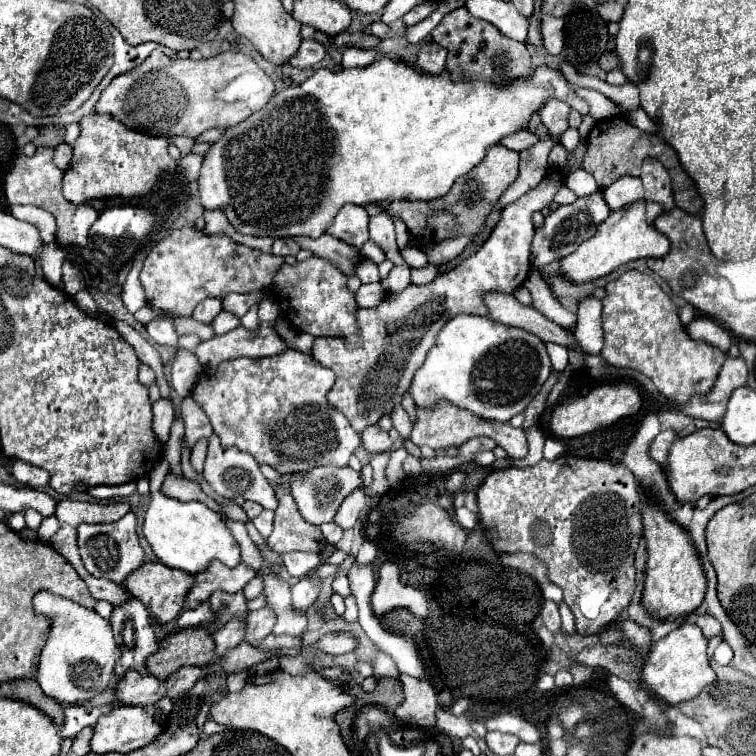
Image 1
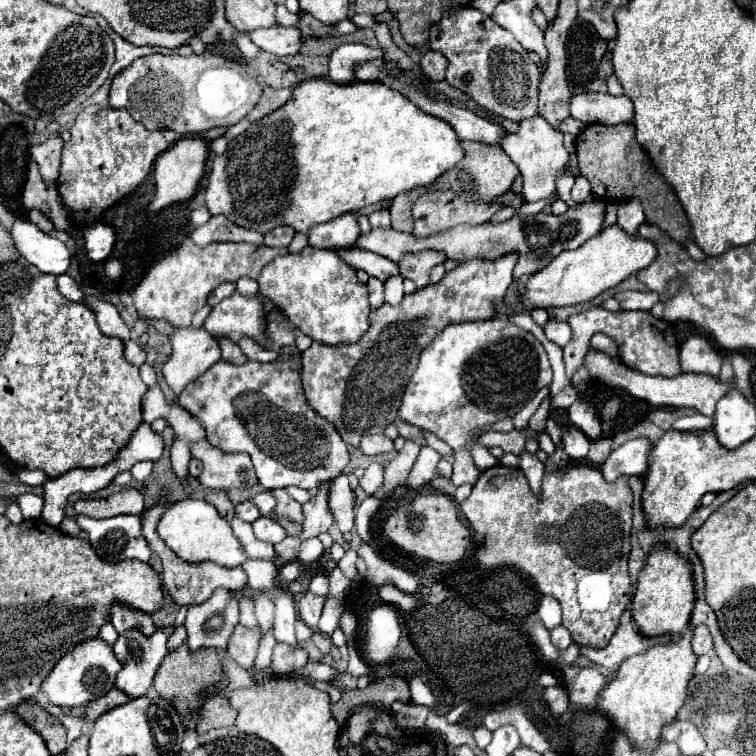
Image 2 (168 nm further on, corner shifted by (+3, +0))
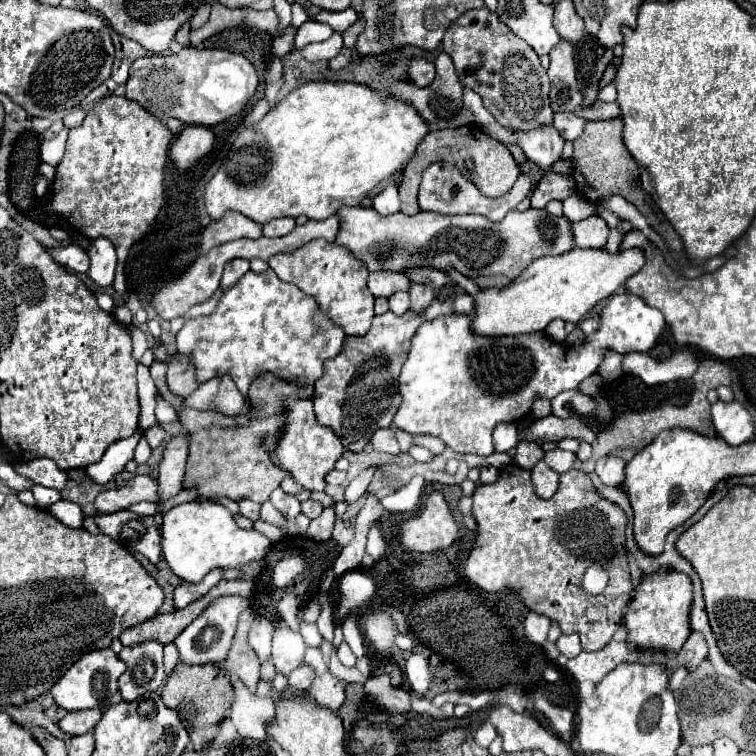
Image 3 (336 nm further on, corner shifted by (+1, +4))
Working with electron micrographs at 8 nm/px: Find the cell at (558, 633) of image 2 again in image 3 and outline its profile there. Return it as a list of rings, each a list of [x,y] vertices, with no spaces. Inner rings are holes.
[[[562,634],[560,640],[556,642],[556,646],[558,646],[560,654],[564,654],[566,658],[574,658],[574,656],[578,656],[578,652],[582,652],[580,636],[578,634],[568,634],[568,636]]]

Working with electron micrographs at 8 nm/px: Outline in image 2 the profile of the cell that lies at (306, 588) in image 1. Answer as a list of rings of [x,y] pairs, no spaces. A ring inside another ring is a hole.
[[[284,592],[276,598],[276,618],[274,618],[274,636],[276,642],[292,644],[296,646],[296,636],[294,636],[294,622],[298,620],[296,616],[296,600],[292,594]]]

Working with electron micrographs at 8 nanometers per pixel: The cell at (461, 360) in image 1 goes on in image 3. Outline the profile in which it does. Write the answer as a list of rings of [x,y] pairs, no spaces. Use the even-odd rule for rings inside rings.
[[[630,292],[612,296],[598,316],[600,316],[598,330],[586,336],[580,346],[564,346],[554,340],[550,344],[550,340],[542,332],[536,332],[530,336],[500,336],[500,338],[476,336],[470,328],[472,318],[462,314],[438,316],[430,322],[424,322],[418,328],[416,336],[412,338],[408,358],[400,372],[402,402],[392,422],[394,428],[406,430],[412,436],[418,436],[418,434],[438,436],[458,454],[478,454],[478,456],[494,454],[492,430],[496,424],[518,422],[526,418],[536,398],[552,400],[564,390],[574,390],[584,378],[598,372],[608,350],[614,350],[618,354],[648,352],[650,348],[654,348],[658,336],[662,334],[666,326],[662,312],[658,312],[656,308],[650,308],[642,298]]]

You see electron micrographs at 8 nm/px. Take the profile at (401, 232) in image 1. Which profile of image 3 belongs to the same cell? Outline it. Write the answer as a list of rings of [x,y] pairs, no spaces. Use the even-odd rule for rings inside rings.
[[[354,206],[354,208],[340,208],[338,210],[340,228],[336,236],[336,244],[346,246],[370,272],[376,270],[390,270],[390,272],[406,272],[408,268],[436,268],[448,270],[454,268],[468,278],[478,276],[506,276],[514,280],[528,264],[542,256],[558,256],[572,248],[572,224],[566,218],[556,218],[546,210],[510,210],[502,222],[492,222],[484,216],[464,214],[464,216],[438,216],[434,212],[420,210],[414,216],[406,216],[402,212],[380,216],[372,206]]]

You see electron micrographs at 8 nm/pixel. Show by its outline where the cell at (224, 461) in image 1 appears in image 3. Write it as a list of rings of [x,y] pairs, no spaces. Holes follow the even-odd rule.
[[[156,392],[156,418],[158,418],[160,424],[176,422],[176,412],[174,412],[174,408],[166,404],[166,400],[160,396],[160,392]]]

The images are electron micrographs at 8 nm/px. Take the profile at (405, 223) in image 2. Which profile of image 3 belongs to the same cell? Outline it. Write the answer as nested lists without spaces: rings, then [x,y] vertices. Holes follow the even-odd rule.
[[[464,126],[464,128],[456,128],[456,130],[430,132],[430,134],[424,136],[422,144],[418,144],[418,152],[416,152],[414,160],[410,160],[410,164],[406,164],[406,168],[404,168],[404,176],[402,176],[402,184],[400,184],[400,200],[402,200],[400,210],[404,214],[412,216],[412,214],[418,212],[416,192],[418,192],[418,186],[420,186],[420,176],[432,162],[452,162],[452,164],[456,164],[458,168],[462,168],[462,172],[470,180],[474,180],[478,190],[484,196],[490,196],[490,198],[498,198],[498,196],[506,194],[520,174],[518,164],[512,158],[512,154],[508,152],[508,148],[504,144],[494,142],[494,138],[486,136],[478,126]]]

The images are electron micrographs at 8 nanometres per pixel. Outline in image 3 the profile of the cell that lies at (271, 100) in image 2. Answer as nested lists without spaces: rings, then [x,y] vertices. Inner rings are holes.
[[[440,52],[440,56],[436,58],[436,78],[430,86],[419,88],[412,82],[401,82],[390,85],[392,93],[401,100],[412,102],[412,106],[418,110],[418,114],[428,122],[434,124],[436,128],[462,128],[474,122],[474,114],[464,106],[462,102],[462,92],[464,92],[464,84],[458,80],[456,68],[450,60],[450,56],[446,52]]]

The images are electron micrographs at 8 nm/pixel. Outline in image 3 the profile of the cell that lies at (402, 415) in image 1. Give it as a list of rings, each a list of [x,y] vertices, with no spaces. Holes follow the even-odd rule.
[[[414,436],[414,442],[416,442],[418,446],[424,446],[424,448],[428,448],[428,450],[432,450],[434,454],[444,452],[444,448],[446,448],[446,444],[442,444],[442,440],[438,440],[438,438],[434,438],[434,436]]]

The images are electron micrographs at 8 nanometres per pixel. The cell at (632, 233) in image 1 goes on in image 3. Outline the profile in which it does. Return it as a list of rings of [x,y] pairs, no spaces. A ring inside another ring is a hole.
[[[638,248],[616,252],[616,254],[608,254],[606,250],[570,250],[562,256],[534,260],[516,280],[512,280],[504,288],[480,288],[474,280],[462,276],[456,270],[446,272],[446,274],[448,276],[452,274],[452,280],[456,280],[462,286],[462,290],[466,290],[476,300],[476,308],[472,312],[472,330],[474,330],[474,334],[482,334],[482,336],[520,336],[520,334],[530,334],[530,332],[544,332],[544,328],[556,318],[560,318],[564,322],[580,322],[588,312],[594,310],[594,306],[600,300],[610,298],[630,276],[634,276],[644,266],[644,262],[646,262],[644,252],[640,252]]]

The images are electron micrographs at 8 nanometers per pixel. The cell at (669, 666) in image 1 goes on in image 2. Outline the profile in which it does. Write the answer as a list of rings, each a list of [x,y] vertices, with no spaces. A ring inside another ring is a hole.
[[[686,630],[678,640],[668,644],[656,644],[648,652],[636,654],[622,662],[614,680],[600,694],[596,708],[606,714],[616,728],[624,730],[632,744],[652,750],[660,740],[662,726],[676,718],[678,708],[686,700],[696,660],[698,658],[692,652],[692,630]]]

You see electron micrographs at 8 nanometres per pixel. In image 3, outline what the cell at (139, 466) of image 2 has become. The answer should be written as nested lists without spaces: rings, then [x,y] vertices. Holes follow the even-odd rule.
[[[142,434],[142,440],[140,440],[138,446],[136,446],[136,456],[134,456],[134,460],[136,460],[136,464],[146,464],[148,458],[150,458],[150,446],[148,446],[144,434]]]

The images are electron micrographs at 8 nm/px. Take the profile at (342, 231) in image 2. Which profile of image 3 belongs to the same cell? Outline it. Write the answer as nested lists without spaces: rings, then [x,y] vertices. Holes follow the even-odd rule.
[[[330,216],[330,218],[322,220],[322,222],[308,220],[304,226],[296,226],[288,236],[282,236],[282,238],[266,238],[266,236],[262,236],[258,240],[234,240],[234,242],[216,246],[212,252],[198,256],[198,260],[188,268],[186,274],[182,274],[178,280],[168,282],[164,288],[160,288],[154,294],[152,304],[154,304],[156,312],[164,320],[172,320],[176,316],[182,316],[194,304],[200,304],[200,302],[208,300],[216,292],[216,288],[220,286],[220,278],[222,278],[222,270],[224,270],[224,264],[226,262],[230,262],[234,258],[246,258],[246,260],[264,258],[264,260],[268,260],[272,254],[278,254],[278,252],[294,252],[296,248],[300,248],[300,246],[304,246],[304,244],[308,244],[310,240],[316,240],[316,238],[324,238],[328,242],[334,242],[336,232],[338,232],[338,216]]]

